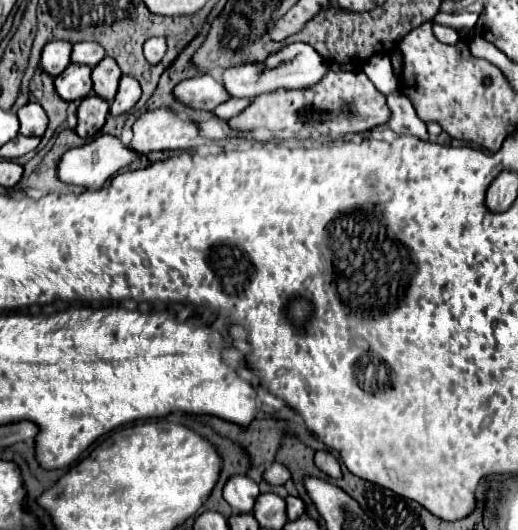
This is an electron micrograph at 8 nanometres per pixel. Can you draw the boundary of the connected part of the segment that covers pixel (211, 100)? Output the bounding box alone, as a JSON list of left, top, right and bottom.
[175,73,231,111]

